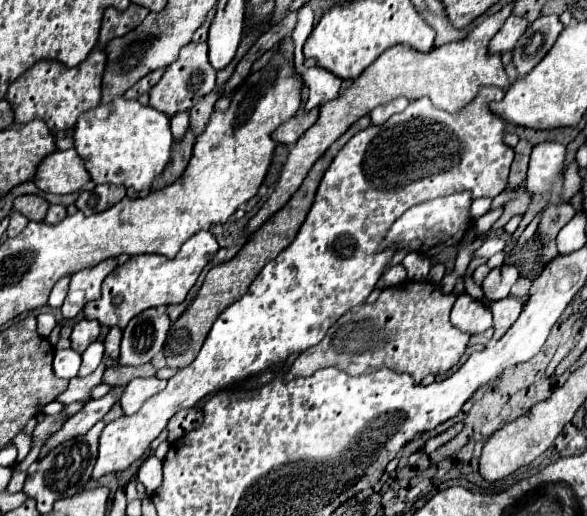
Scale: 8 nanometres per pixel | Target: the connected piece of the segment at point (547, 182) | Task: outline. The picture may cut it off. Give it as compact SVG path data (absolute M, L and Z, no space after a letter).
M541 142L533 146L529 172L525 180L525 188L529 192L547 192L551 190L551 204L559 204L561 188L563 188L563 162L565 162L565 146L559 142Z

